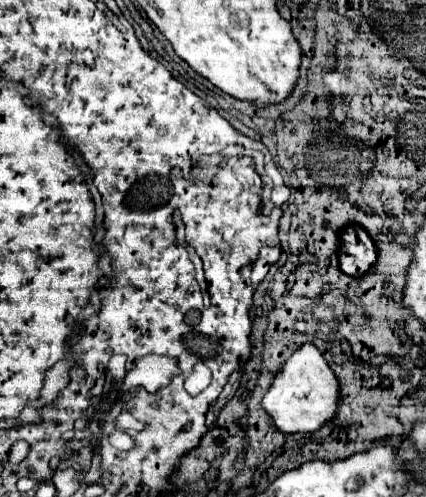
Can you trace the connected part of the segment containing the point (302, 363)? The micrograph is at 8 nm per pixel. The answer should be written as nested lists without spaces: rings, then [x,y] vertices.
[[[304,344],[302,348],[298,348],[298,352],[294,352],[294,356],[284,364],[282,372],[276,374],[270,390],[266,392],[262,404],[266,408],[266,412],[270,414],[270,418],[274,420],[274,424],[278,426],[280,432],[316,432],[322,424],[330,422],[336,414],[338,414],[338,398],[340,398],[340,386],[338,386],[338,378],[334,376],[332,368],[328,366],[328,362],[324,360],[324,356],[318,352],[316,346],[312,344]]]

